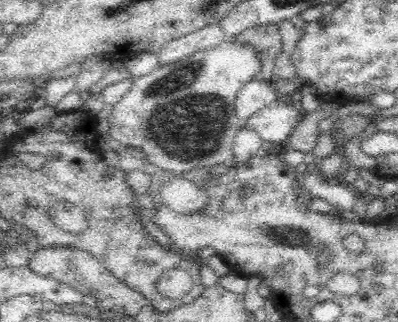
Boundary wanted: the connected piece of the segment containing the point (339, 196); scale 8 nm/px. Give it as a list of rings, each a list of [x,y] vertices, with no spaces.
[[[304,172],[298,175],[300,187],[305,191],[306,195],[315,196],[326,200],[332,206],[338,206],[339,210],[354,209],[357,202],[357,194],[355,190],[342,186],[328,178],[323,178],[318,173]]]

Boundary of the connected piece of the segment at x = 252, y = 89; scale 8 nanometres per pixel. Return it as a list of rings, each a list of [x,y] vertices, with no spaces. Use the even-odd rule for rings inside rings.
[[[261,78],[252,79],[238,91],[235,99],[235,114],[244,123],[278,98],[279,95],[271,81],[263,81]]]

